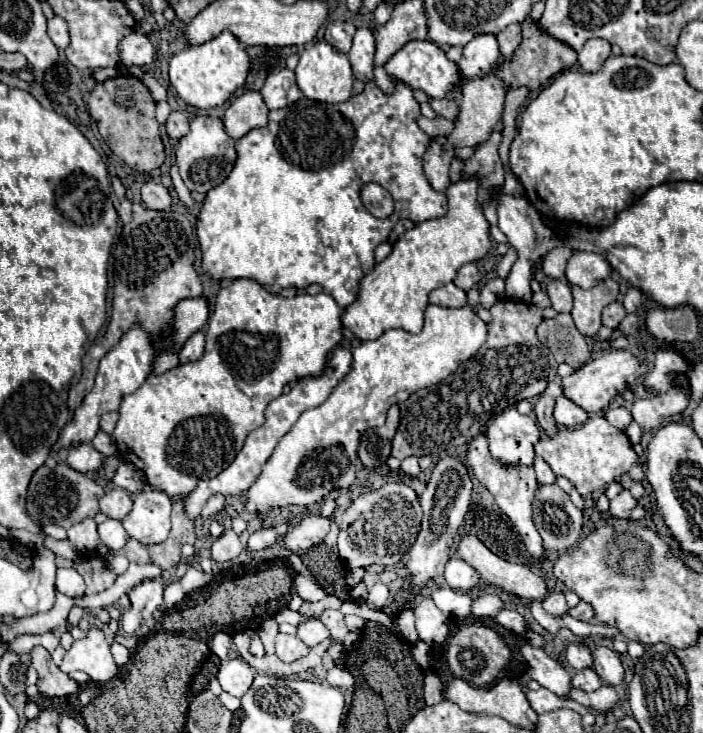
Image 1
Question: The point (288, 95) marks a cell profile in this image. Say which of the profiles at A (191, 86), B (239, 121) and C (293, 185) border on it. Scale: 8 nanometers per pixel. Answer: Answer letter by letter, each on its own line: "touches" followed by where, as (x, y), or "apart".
A: apart
B: touches (264, 101)
C: touches (287, 105)

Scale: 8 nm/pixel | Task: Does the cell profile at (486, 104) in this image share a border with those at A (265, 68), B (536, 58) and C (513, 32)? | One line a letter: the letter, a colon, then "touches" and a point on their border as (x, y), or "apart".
A: apart
B: touches (500, 80)
C: apart

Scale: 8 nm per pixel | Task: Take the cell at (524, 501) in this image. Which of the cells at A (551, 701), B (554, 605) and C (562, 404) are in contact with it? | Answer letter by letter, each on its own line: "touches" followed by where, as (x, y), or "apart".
A: apart
B: apart
C: apart

